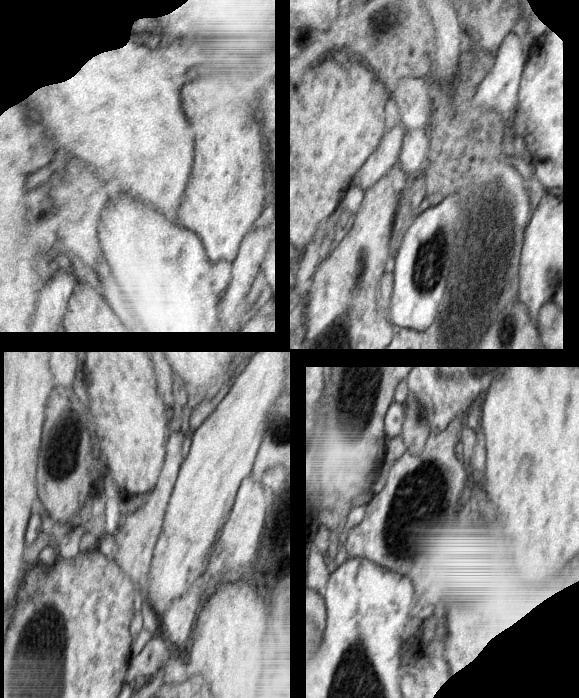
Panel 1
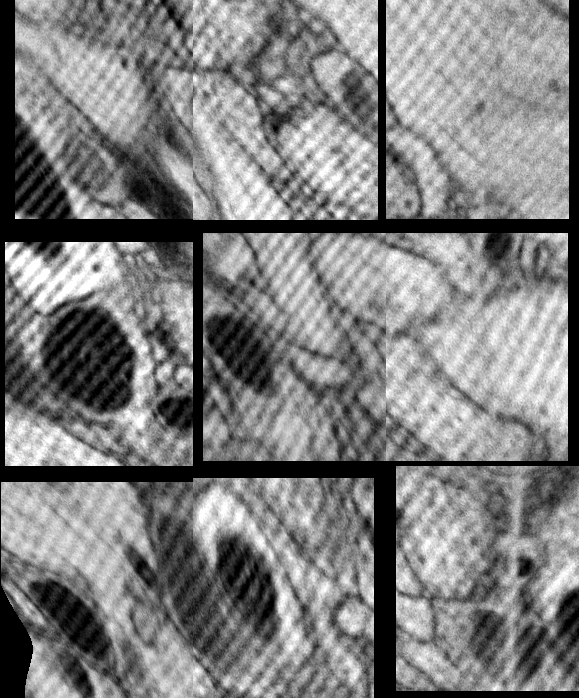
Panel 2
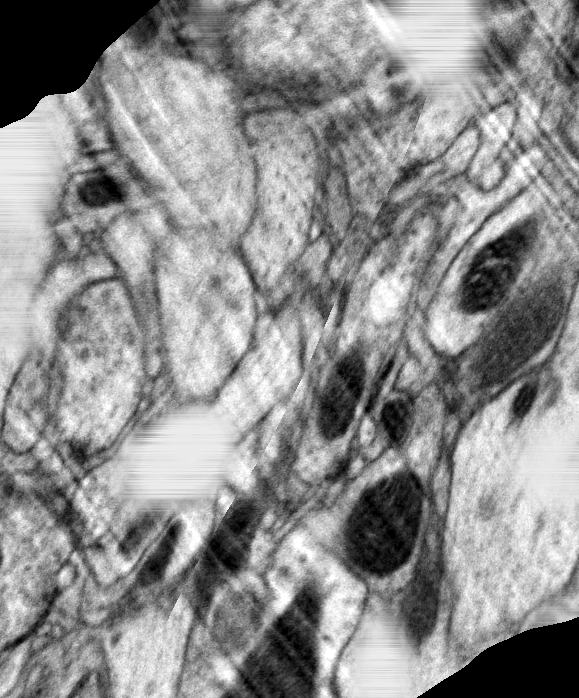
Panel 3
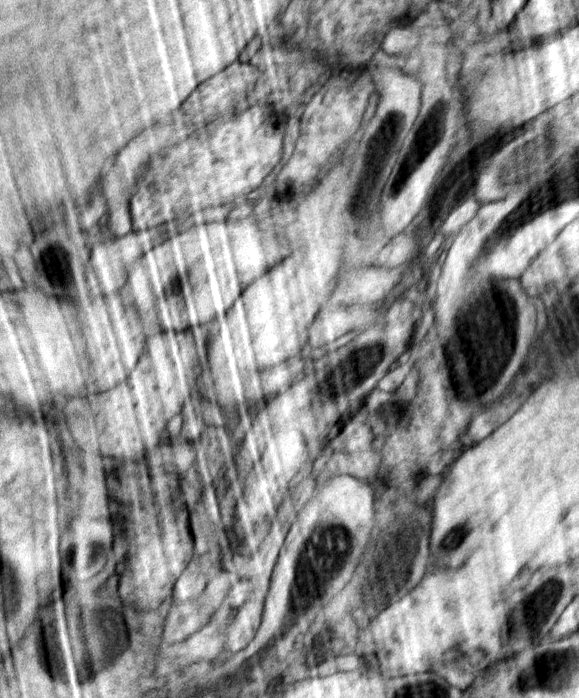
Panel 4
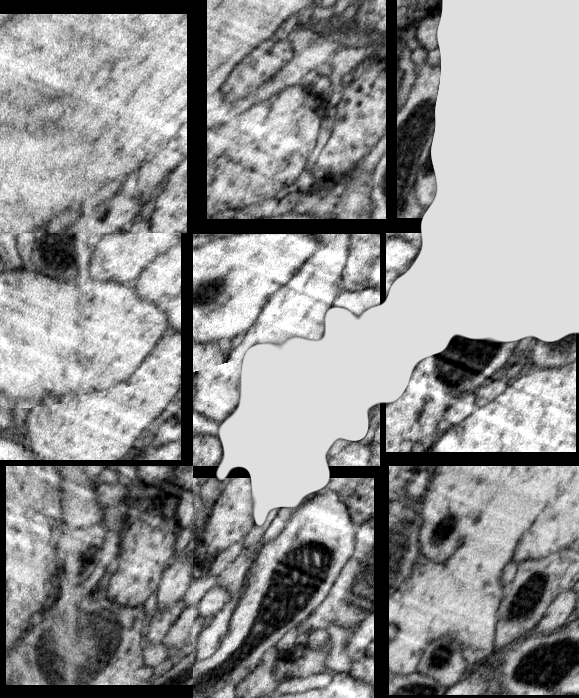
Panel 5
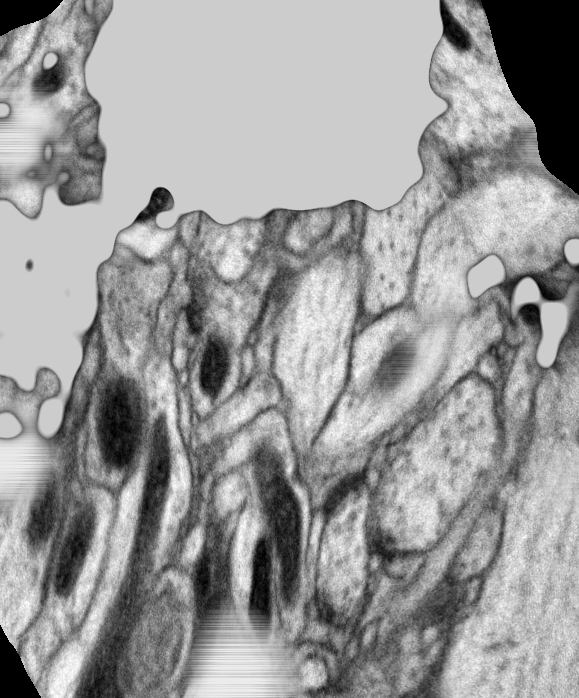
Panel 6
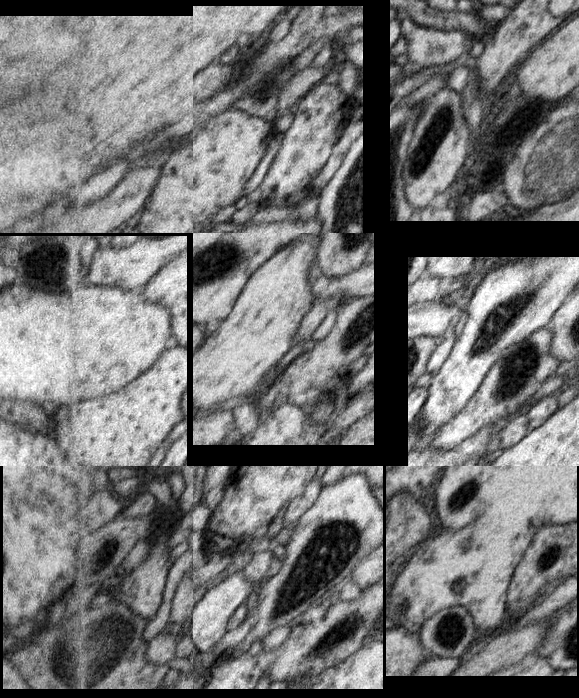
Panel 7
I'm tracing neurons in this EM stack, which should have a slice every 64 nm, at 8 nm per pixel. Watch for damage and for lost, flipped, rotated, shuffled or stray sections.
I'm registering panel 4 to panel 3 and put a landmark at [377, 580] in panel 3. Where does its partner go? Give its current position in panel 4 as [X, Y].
[515, 293]

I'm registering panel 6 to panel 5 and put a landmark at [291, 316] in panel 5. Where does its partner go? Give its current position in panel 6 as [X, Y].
[315, 368]

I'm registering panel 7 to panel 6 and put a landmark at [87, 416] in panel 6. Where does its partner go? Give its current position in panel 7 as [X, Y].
[541, 396]

